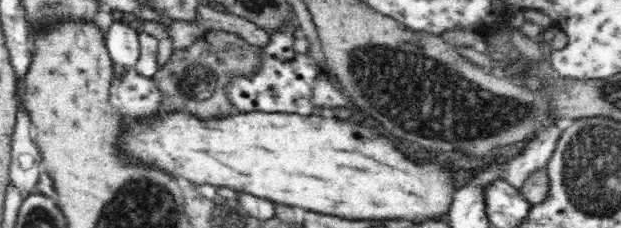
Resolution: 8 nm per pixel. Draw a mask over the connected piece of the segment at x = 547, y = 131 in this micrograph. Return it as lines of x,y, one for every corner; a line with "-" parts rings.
553,124
535,133
529,145
525,145
519,155
507,162
507,173
503,175
503,179
520,189
531,173
537,168
546,167
548,157
555,151
561,132
562,129

